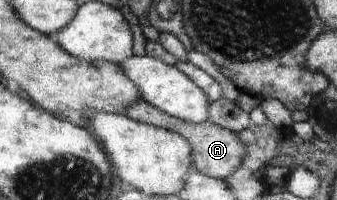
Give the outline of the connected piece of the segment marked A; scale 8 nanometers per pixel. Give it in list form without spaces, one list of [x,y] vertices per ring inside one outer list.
[[[137,100],[137,103],[134,103],[132,107],[125,108],[123,115],[131,117],[132,120],[139,121],[140,123],[155,126],[155,128],[165,128],[169,132],[184,137],[193,148],[192,168],[215,179],[225,179],[227,176],[232,176],[233,172],[237,171],[237,168],[243,166],[245,156],[248,155],[248,146],[240,140],[237,133],[230,132],[228,129],[212,124],[209,121],[191,124],[175,116],[169,116],[168,113],[161,112],[160,109],[142,100]]]

